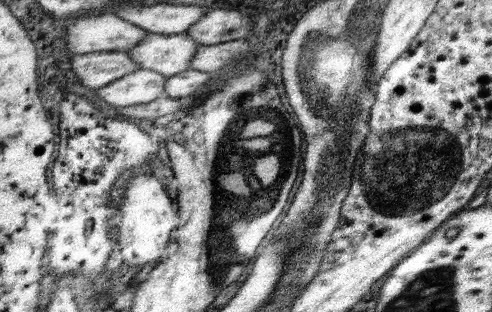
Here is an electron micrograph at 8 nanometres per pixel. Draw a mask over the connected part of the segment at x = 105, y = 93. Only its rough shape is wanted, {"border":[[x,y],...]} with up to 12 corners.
{"border":[[136,69],[96,89],[110,106],[148,104],[166,91],[166,76]]}

